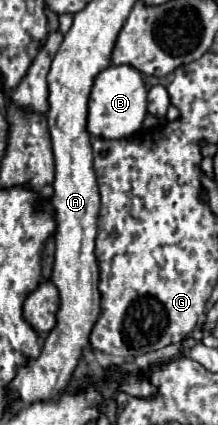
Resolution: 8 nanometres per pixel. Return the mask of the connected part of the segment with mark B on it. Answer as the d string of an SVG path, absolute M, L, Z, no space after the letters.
M111 65L101 73L97 73L89 95L87 129L91 135L105 139L133 137L137 131L141 131L145 115L147 115L147 87L141 79L141 73L135 67Z

